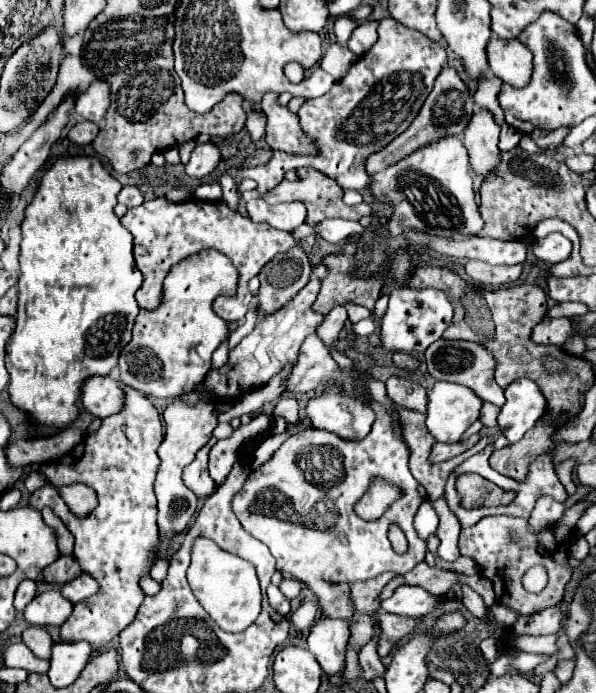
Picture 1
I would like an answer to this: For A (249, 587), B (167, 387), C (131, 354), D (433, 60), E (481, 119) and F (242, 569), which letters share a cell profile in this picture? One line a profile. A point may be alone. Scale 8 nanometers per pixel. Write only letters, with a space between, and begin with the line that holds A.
A F
B C
D
E

